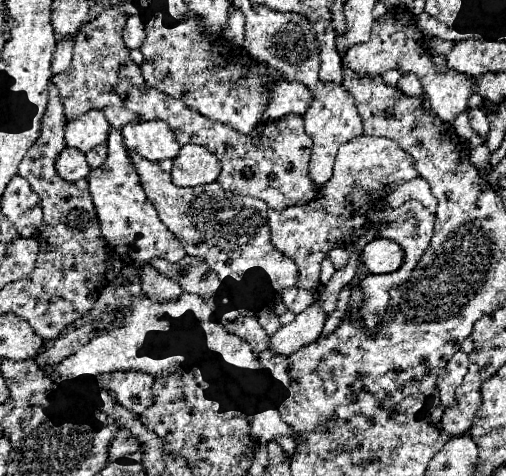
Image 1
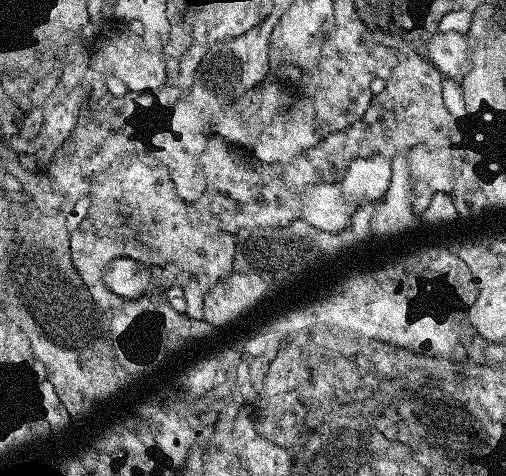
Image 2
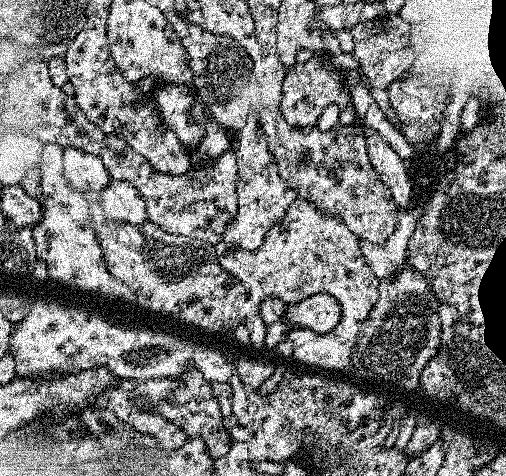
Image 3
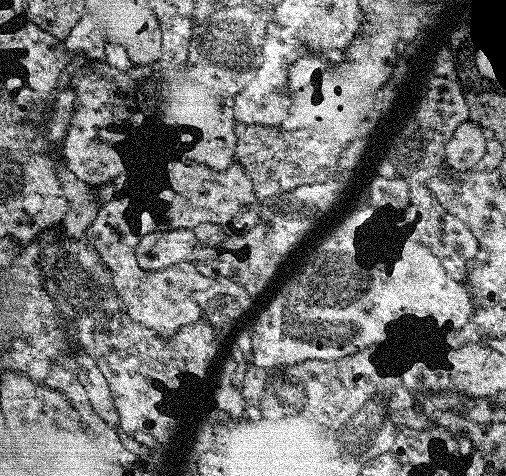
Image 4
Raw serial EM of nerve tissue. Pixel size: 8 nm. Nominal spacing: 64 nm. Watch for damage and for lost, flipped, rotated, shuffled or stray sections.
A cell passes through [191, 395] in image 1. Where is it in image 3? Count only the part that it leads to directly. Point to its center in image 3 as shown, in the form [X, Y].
[195, 410]

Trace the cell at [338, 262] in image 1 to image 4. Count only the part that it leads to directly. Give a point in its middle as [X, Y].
[211, 235]

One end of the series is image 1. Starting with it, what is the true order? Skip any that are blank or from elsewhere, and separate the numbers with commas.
1, 2, 3, 4

